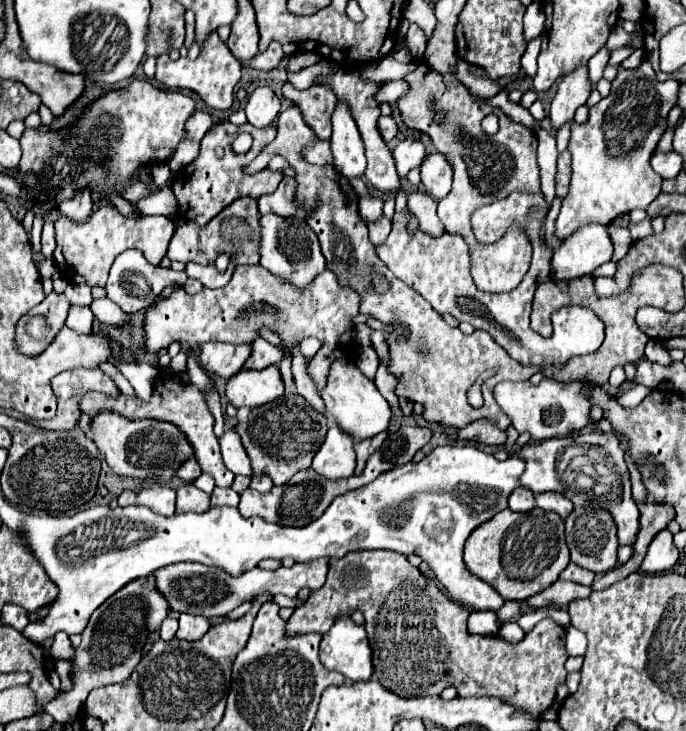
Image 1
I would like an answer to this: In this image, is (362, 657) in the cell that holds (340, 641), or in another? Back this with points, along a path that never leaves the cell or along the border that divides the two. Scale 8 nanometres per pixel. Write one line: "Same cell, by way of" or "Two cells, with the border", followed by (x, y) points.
Same cell, by way of (351, 652)

